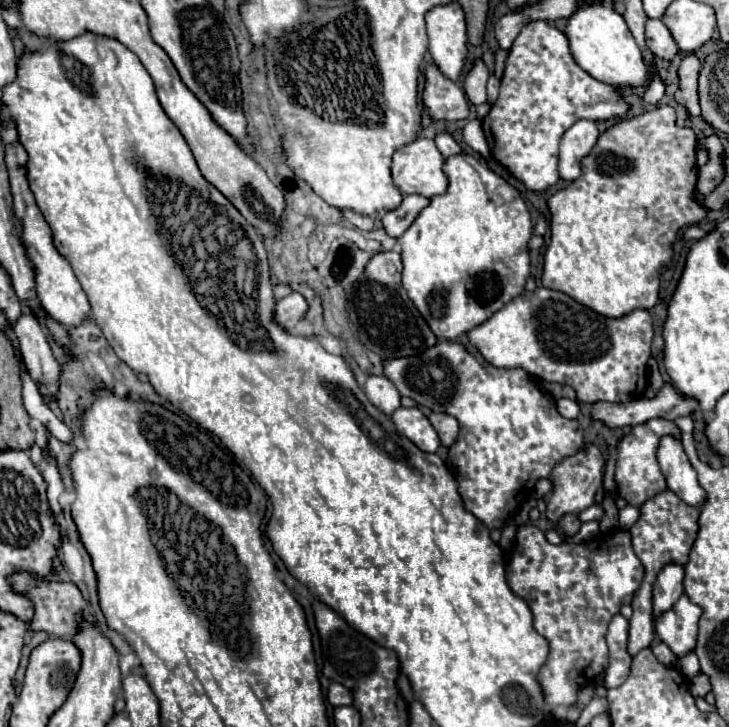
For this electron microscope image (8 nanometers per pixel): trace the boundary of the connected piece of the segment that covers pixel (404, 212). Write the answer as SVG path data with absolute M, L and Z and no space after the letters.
M417 194L405 196L403 202L395 210L387 210L387 214L381 214L381 224L383 224L385 232L391 238L399 238L413 224L413 220L417 218L417 214L427 204L429 204L429 200L423 198L423 196L417 196Z

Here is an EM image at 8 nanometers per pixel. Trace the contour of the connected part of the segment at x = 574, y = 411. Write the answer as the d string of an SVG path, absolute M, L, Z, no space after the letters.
M559 398L557 400L557 410L563 418L577 418L579 416L579 404L567 398Z

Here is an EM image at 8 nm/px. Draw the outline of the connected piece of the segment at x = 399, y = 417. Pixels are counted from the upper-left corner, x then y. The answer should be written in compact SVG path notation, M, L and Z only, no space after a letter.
M413 406L413 408L397 408L391 416L395 428L399 430L399 434L403 434L405 438L409 438L419 450L423 452L435 452L439 448L439 438L437 432L433 430L433 426L429 424L429 420L425 418L425 414Z

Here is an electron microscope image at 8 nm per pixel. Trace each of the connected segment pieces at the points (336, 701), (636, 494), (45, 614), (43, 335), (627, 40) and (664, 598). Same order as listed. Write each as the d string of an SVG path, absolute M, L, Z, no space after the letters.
M329 684L327 700L331 706L349 706L351 704L351 692L341 684Z
M653 418L649 422L637 424L631 428L629 434L623 436L623 440L619 442L619 454L617 454L617 470L615 470L615 484L617 484L617 492L621 498L625 498L631 506L641 506L647 498L659 494L661 490L667 488L665 478L661 476L657 458L655 458L655 450L657 450L657 442L663 434L673 434L673 436L681 436L679 428L675 426L675 422L663 420L663 418Z
M13 574L9 580L11 580L11 584L17 592L27 594L35 604L35 616L31 620L33 630L45 630L49 634L55 634L59 638L69 640L77 632L81 616L93 620L89 604L85 602L85 598L81 596L79 588L73 582L67 582L67 584L63 584L63 582L45 582L45 580L33 578L29 574Z
M23 310L21 318L13 328L13 334L19 340L19 350L21 350L25 368L31 380L37 384L39 394L45 398L45 404L55 402L59 394L61 366L51 352L45 326L35 314L31 314L29 310Z
M609 2L599 6L587 6L585 10L577 10L567 24L565 30L571 46L571 54L575 62L589 72L595 80L619 88L641 88L651 80L651 68L645 64L641 48L631 36L623 16L619 16Z
M669 562L657 574L653 584L653 612L655 616L669 610L683 594L683 566Z

